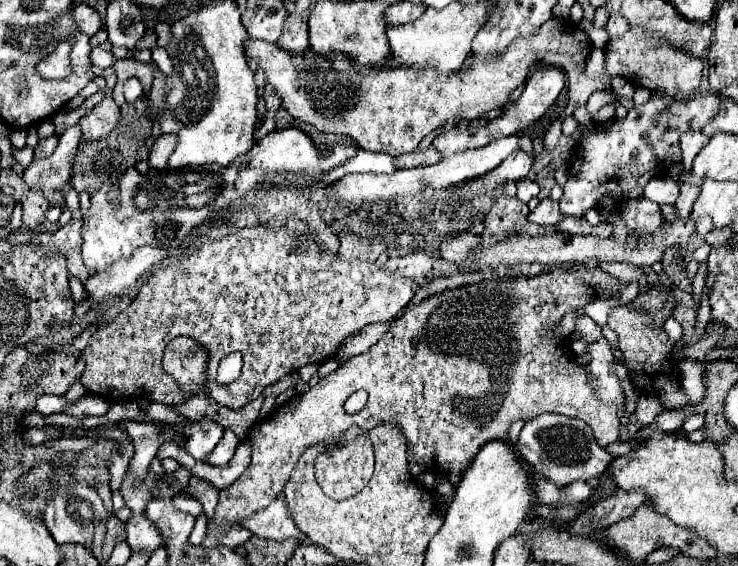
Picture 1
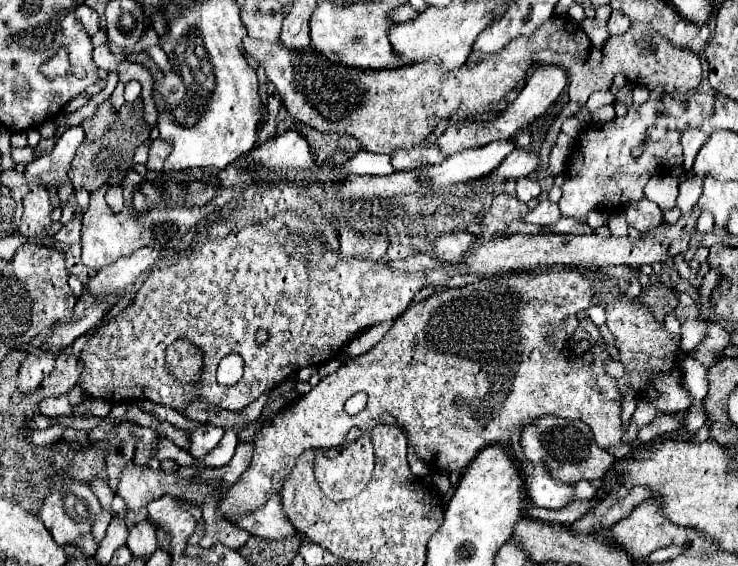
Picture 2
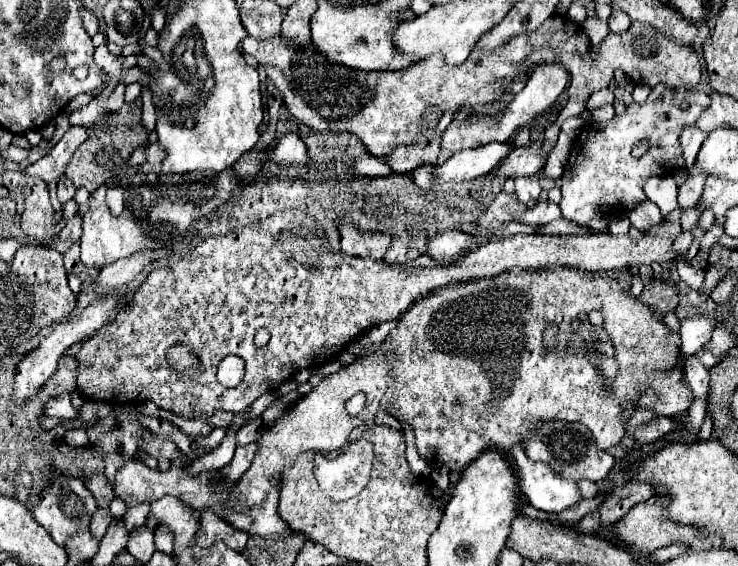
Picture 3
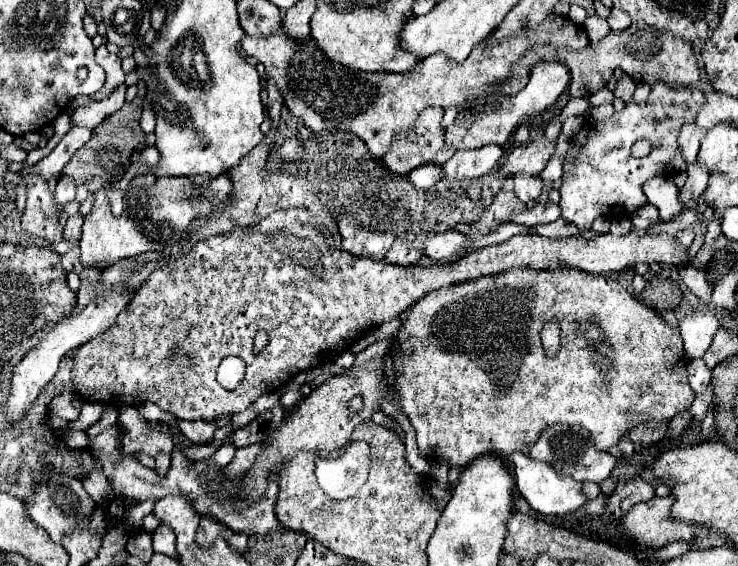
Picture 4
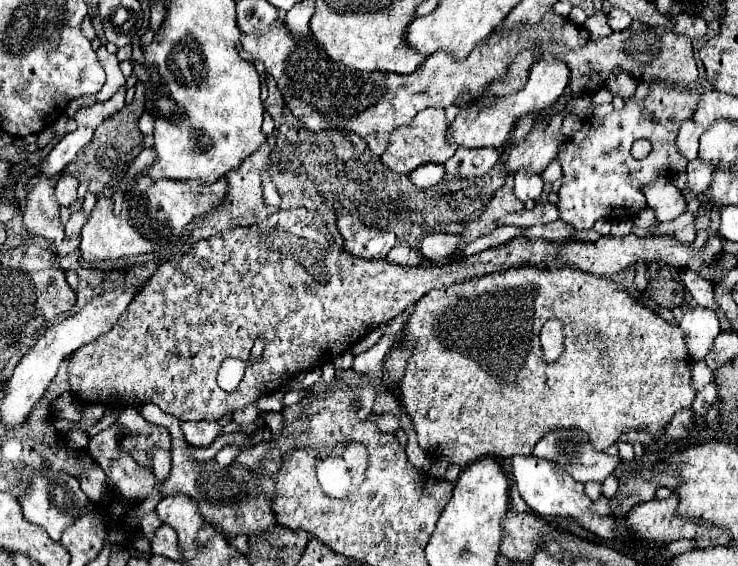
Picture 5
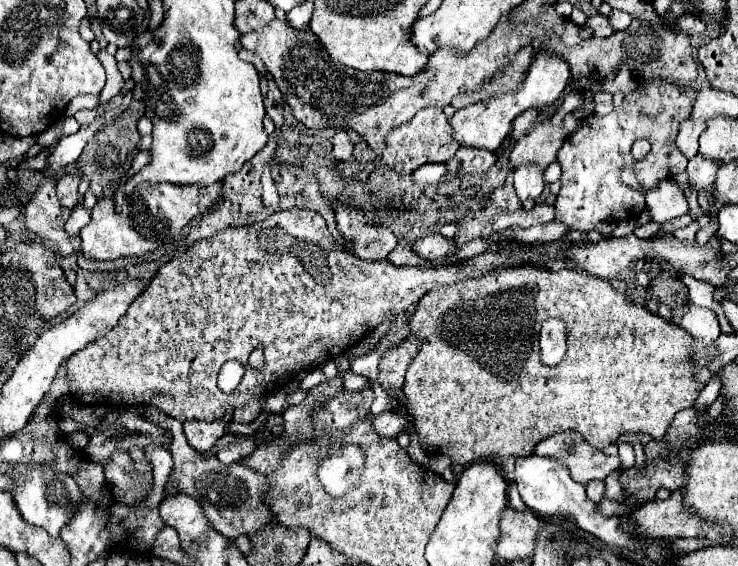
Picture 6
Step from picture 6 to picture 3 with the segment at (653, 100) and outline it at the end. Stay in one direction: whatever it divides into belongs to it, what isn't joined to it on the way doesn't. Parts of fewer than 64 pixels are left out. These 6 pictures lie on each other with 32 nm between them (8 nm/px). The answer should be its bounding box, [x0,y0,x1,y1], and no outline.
[560,84,710,226]

